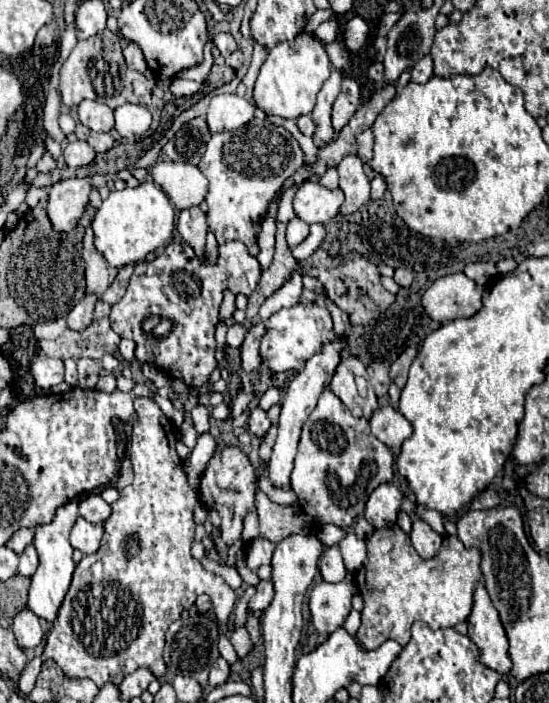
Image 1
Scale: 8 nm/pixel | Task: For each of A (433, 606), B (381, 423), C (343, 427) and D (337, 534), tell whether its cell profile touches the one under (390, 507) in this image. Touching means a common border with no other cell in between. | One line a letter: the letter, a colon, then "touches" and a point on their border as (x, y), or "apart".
A: touches (385, 525)
B: apart
C: touches (373, 490)
D: apart

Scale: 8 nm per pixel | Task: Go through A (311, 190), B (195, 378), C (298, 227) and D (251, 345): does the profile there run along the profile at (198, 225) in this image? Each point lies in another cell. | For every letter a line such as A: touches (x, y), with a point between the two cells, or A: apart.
A: apart
B: touches (191, 247)
C: apart
D: apart

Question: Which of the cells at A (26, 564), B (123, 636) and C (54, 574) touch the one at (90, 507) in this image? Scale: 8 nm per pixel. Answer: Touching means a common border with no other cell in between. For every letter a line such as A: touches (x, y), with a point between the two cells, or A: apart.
A: apart
B: touches (110, 515)
C: touches (78, 508)

